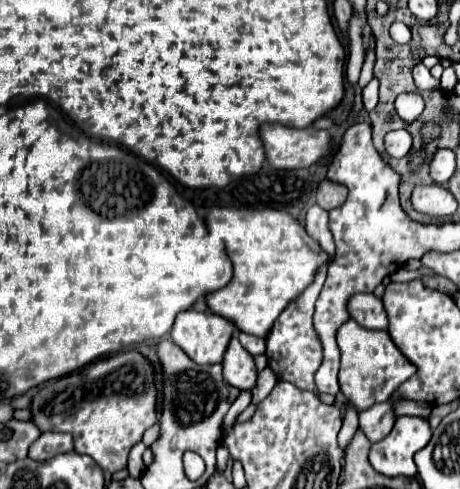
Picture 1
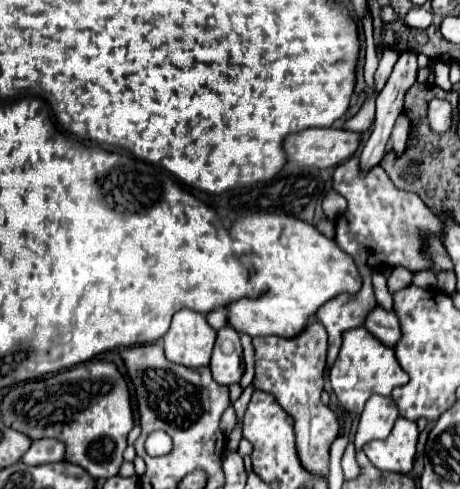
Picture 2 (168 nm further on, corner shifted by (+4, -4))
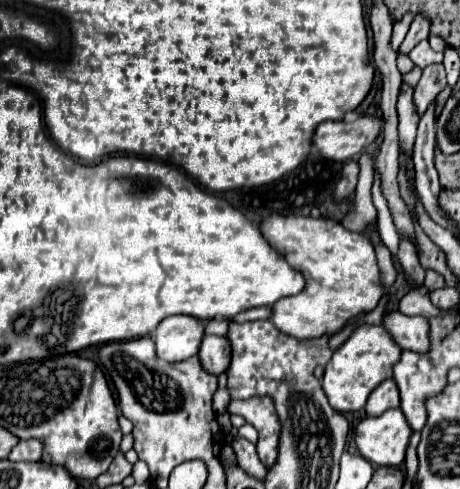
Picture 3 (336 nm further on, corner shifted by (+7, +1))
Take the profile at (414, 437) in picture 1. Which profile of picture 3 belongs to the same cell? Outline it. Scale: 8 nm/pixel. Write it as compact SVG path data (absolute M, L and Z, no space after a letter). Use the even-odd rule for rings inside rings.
M400 408L382 416L368 416L356 426L356 446L360 454L376 466L400 466L406 456L412 428Z

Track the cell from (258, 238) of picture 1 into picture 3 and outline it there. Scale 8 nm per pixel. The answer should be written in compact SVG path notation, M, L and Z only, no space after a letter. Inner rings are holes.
M268 216L260 222L264 240L306 280L302 292L280 298L272 304L270 322L284 334L298 340L336 334L348 318L376 308L384 294L374 246L360 234L346 230L334 220L316 220L312 216Z

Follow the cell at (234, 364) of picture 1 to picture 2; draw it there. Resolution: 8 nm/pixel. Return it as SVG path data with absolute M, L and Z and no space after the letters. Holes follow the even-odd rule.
M229 325L217 331L217 341L209 361L209 369L219 385L239 383L243 367L243 349L239 343L239 333Z

